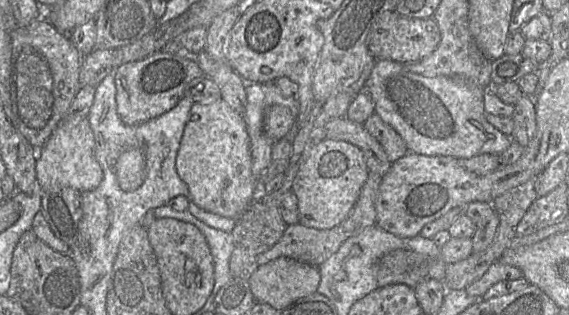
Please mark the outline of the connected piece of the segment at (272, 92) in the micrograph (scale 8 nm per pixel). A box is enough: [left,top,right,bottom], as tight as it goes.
[242,82,298,141]

